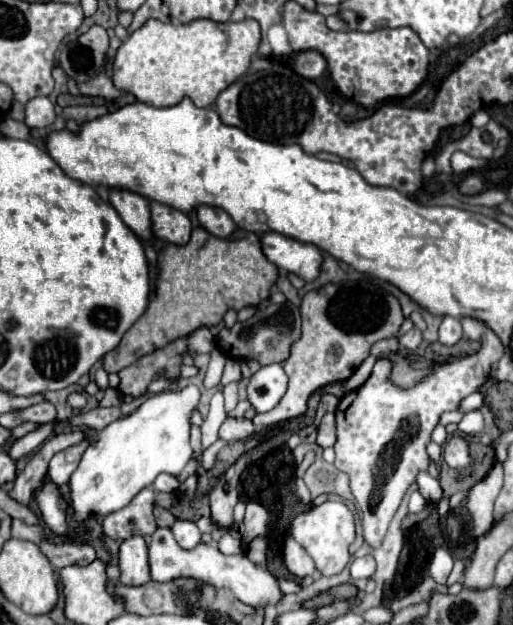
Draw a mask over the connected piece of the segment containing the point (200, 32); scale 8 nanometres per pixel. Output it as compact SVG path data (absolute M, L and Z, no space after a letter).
M147 19L145 25L131 33L117 49L113 61L113 85L133 93L137 101L153 107L171 107L183 97L189 97L197 107L211 107L217 95L249 69L259 41L259 23L253 19L239 23L197 19L185 25Z

